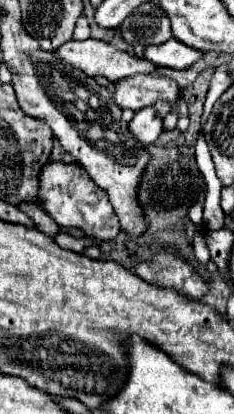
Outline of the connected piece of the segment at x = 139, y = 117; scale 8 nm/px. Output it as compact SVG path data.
M148 107L148 109L136 111L128 127L130 127L132 137L138 143L152 145L160 137L160 133L162 133L162 119L158 117L154 107Z

